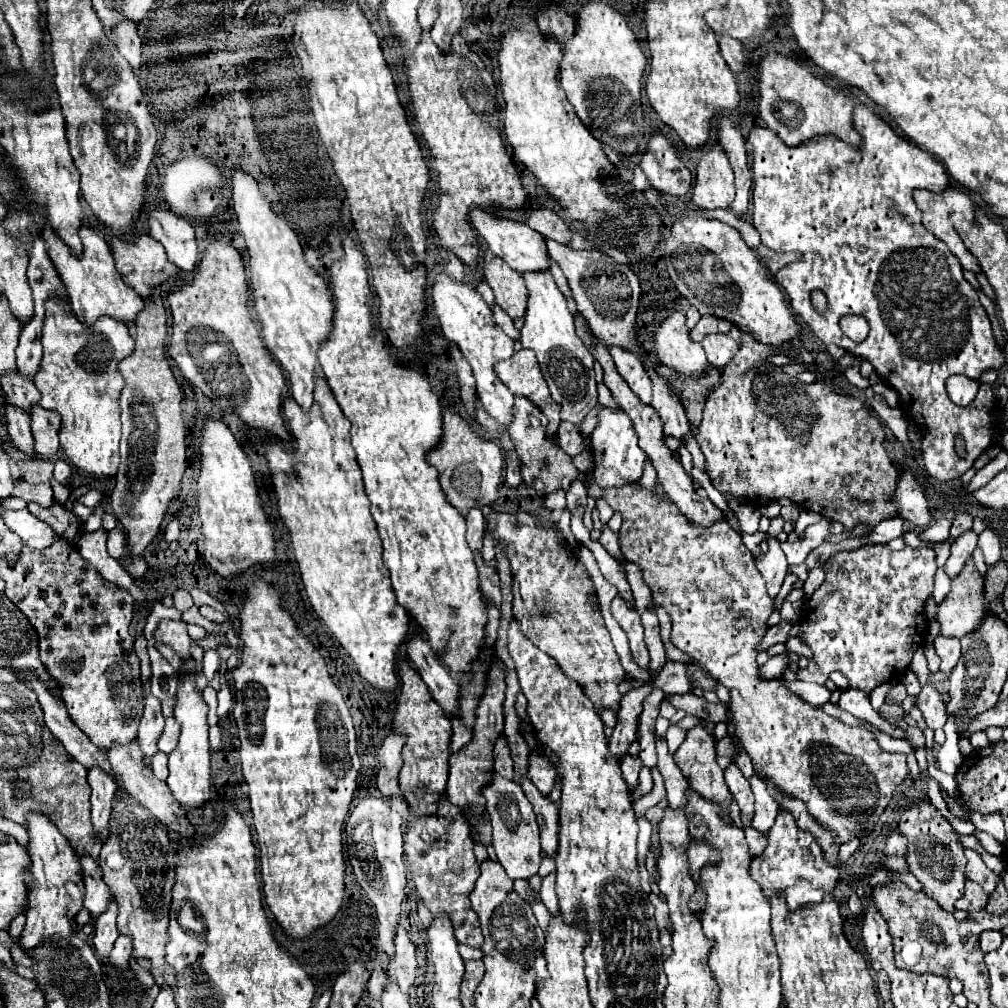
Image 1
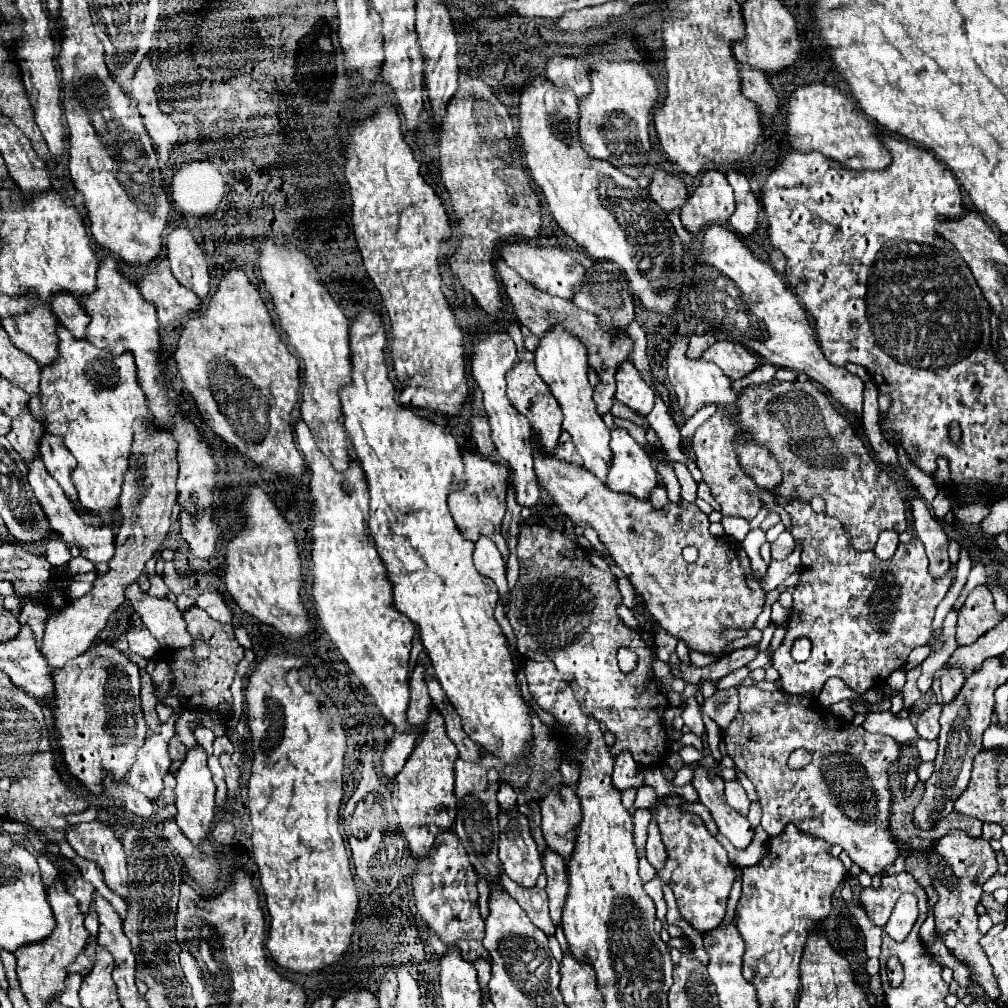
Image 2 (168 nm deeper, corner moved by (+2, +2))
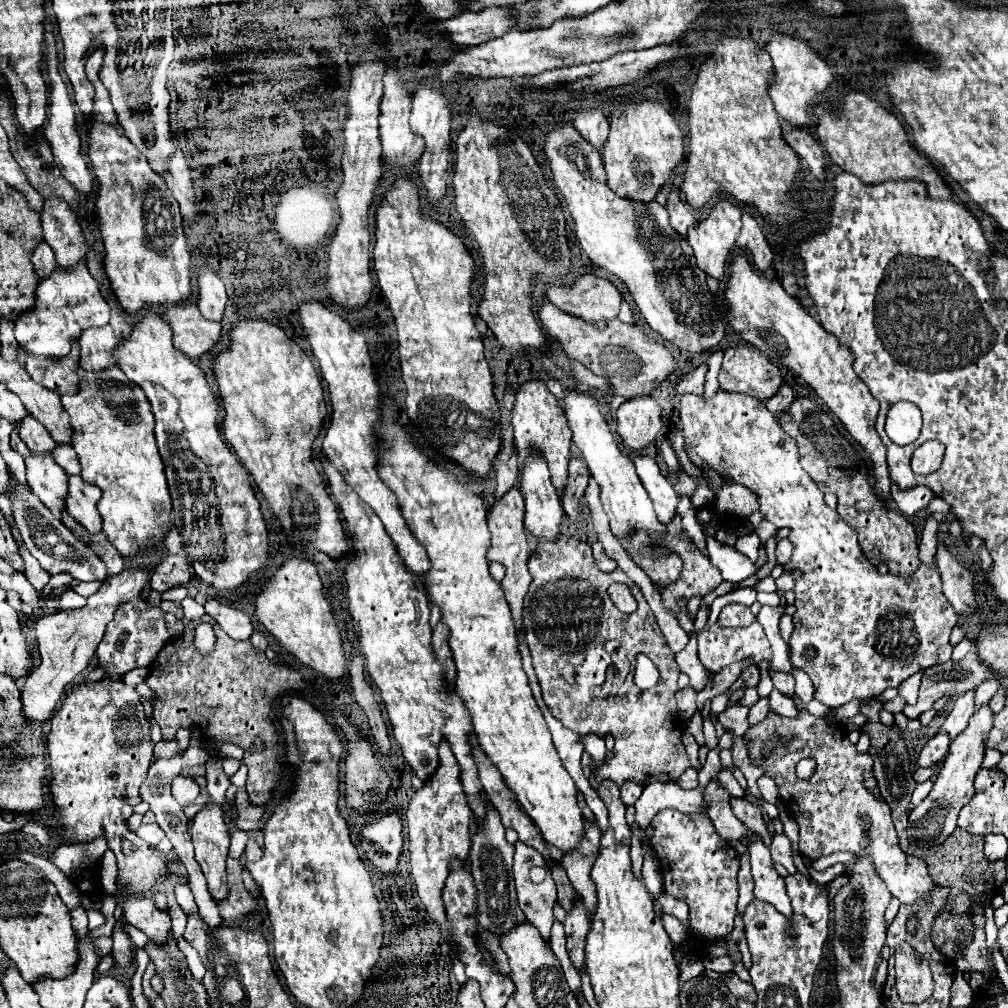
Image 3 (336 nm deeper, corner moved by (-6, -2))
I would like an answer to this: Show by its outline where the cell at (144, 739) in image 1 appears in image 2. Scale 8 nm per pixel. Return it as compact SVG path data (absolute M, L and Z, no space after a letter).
M174 709L170 718L160 724L158 732L148 732L144 746L136 756L136 764L132 764L128 772L128 784L146 794L150 800L154 800L162 792L162 778L172 764L172 760L168 758L168 742L174 736L176 716L178 712Z

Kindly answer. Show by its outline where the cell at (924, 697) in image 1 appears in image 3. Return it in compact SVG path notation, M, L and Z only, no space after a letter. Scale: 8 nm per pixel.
M940 730L940 732L922 748L922 752L920 752L916 764L918 764L920 768L930 768L930 766L934 766L936 762L940 762L940 760L946 756L948 744L950 744L948 734L946 734L944 730Z

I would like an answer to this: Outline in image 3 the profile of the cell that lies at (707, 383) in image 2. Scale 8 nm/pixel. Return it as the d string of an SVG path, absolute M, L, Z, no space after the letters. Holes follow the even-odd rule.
M718 390L712 400L686 394L680 398L678 414L684 432L684 450L692 464L702 470L714 470L724 478L732 478L734 482L748 486L758 494L760 514L766 520L774 526L792 528L788 540L792 542L794 552L784 564L784 572L800 570L802 574L794 586L796 612L792 616L794 632L790 640L790 662L810 676L816 686L816 700L826 704L830 710L836 710L852 698L880 696L886 688L898 688L906 678L922 668L950 660L952 646L948 638L952 628L958 624L958 616L942 594L940 574L926 568L926 564L920 564L910 578L878 574L876 566L870 564L860 550L856 532L840 518L836 510L824 504L824 494L798 462L796 442L780 428L776 414L772 414L764 402L752 396L728 394L722 390ZM806 648L814 648L814 658L806 658Z

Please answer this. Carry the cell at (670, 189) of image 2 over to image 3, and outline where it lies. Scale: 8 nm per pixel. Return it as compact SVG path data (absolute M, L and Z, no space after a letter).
M670 192L668 196L668 212L670 212L670 226L680 234L686 236L688 228L694 228L698 224L696 214L692 208L680 200L678 192Z

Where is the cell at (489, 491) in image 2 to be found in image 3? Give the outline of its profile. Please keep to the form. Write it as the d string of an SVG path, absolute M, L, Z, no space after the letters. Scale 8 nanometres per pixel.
M512 488L500 502L496 502L492 506L492 510L488 512L488 528L492 534L492 548L488 552L488 558L494 562L500 562L506 568L506 576L502 580L502 590L512 608L512 620L516 624L516 630L522 632L524 630L522 602L524 602L524 596L532 582L532 576L526 566L528 558L530 558L530 548L528 548L528 538L526 538L526 530L524 530L524 498L518 488Z

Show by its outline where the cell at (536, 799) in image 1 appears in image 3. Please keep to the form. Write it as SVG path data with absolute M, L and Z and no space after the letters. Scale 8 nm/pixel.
M582 898L574 900L574 908L566 914L564 930L566 930L566 948L572 964L576 966L576 972L584 970L584 936L588 936L588 924L590 914L586 912Z

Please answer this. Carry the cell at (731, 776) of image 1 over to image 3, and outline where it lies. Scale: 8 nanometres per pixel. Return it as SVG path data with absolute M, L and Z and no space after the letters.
M732 798L730 804L732 804L734 816L736 816L746 828L750 828L750 830L754 830L756 834L760 834L762 840L764 840L764 844L768 844L768 848L770 848L772 838L770 838L770 834L768 834L768 828L766 828L766 822L764 822L764 818L762 818L760 808L756 808L754 804L750 804L750 802L744 800L744 798Z

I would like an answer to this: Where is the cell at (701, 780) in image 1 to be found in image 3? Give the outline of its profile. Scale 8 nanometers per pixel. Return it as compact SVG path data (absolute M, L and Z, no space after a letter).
M754 834L750 840L752 844L748 846L748 852L754 876L754 896L772 904L778 912L784 912L786 918L792 918L792 906L784 888L784 878L774 870L770 850L764 846L758 834Z

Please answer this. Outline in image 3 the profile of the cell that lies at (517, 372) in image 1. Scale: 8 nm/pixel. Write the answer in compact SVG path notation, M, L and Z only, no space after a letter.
M530 380L518 390L512 410L512 426L514 426L514 444L518 450L518 464L524 464L524 460L528 458L528 448L540 448L544 452L544 460L552 474L552 484L558 492L562 492L568 480L572 430L568 428L566 416L560 410L558 400L542 380Z

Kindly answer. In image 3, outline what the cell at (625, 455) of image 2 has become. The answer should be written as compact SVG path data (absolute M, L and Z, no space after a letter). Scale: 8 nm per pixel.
M632 456L632 462L636 466L636 472L654 502L654 510L660 522L668 524L676 516L676 506L678 506L678 494L674 492L672 484L668 478L660 472L658 464L648 458L648 456Z

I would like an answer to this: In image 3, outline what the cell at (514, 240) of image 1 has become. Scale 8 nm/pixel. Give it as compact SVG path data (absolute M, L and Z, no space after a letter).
M586 274L578 278L574 286L550 284L548 300L562 312L588 322L600 322L618 318L622 294L612 282Z

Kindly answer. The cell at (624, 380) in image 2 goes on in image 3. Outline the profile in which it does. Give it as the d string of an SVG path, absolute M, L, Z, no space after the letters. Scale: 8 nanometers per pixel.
M636 396L618 408L616 432L628 456L640 454L662 430L658 402L652 396Z

